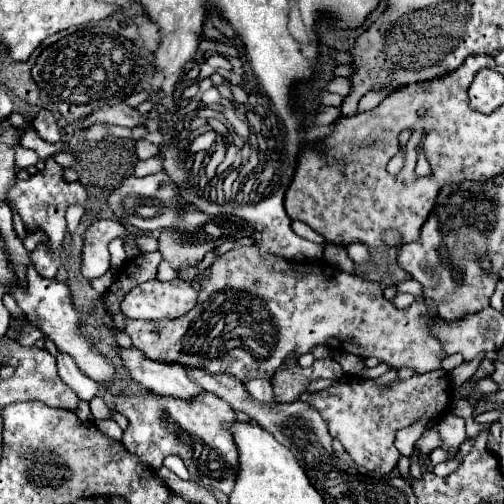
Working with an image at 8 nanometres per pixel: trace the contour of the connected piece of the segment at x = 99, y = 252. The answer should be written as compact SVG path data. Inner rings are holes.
M96 220L84 232L84 252L82 252L82 274L88 280L100 278L110 268L108 244L114 238L122 238L126 228L114 220Z

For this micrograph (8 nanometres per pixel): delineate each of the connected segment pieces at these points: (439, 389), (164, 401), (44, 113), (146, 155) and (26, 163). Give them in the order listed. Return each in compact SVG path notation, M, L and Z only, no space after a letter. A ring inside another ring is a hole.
M392 368L380 378L342 382L330 386L328 390L320 390L312 396L310 406L320 410L322 418L328 422L330 434L342 442L342 446L358 466L388 474L394 470L400 458L400 452L394 446L396 430L410 426L418 418L426 416L430 420L436 420L448 412L450 382L446 374L446 370L434 370L402 380ZM376 382L388 384L380 386Z
M206 392L192 400L164 398L164 396L116 396L116 410L128 418L128 428L122 436L122 444L138 454L146 466L158 470L162 460L176 454L184 460L190 480L204 488L220 490L226 496L232 494L236 472L238 472L238 448L232 442L232 432L228 424L236 424L236 410L232 410L224 400Z
M44 108L34 116L32 126L34 126L34 130L40 134L40 138L44 138L44 140L48 140L48 142L60 142L60 140L62 140L60 128L58 128L52 112L48 112L48 110L44 110Z
M136 140L136 154L140 160L150 160L152 156L158 156L158 146L148 140Z
M18 148L16 150L16 170L20 168L36 168L40 156L34 150L26 150L26 148Z

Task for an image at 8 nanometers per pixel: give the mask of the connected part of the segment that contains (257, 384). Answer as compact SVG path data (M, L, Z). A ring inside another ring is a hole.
M250 380L244 384L246 390L252 394L252 398L256 398L258 402L264 402L264 404L278 404L276 400L276 394L270 386L270 380Z

